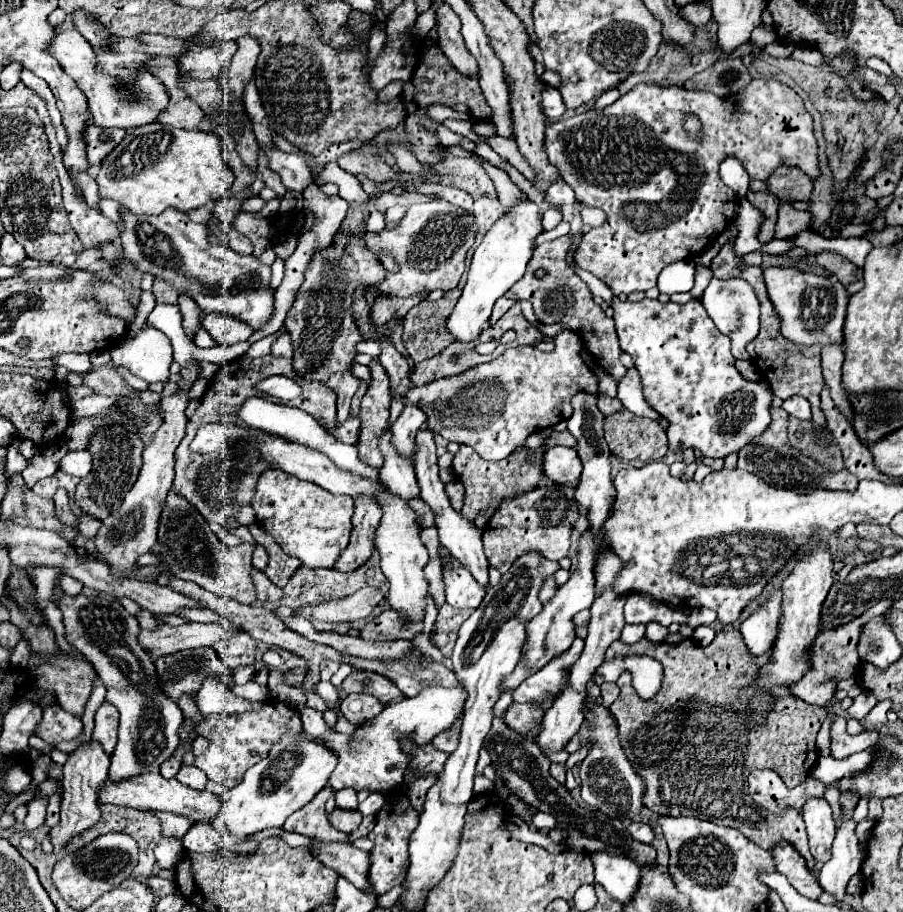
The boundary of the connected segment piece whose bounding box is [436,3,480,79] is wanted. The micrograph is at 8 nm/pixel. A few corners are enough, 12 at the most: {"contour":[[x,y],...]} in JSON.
{"contour":[[436,11],[438,45],[462,75],[478,79],[478,61],[460,35],[458,15]]}

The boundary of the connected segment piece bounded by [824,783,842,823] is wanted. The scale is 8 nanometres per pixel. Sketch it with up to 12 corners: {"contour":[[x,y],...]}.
{"contour":[[838,783],[826,785],[824,799],[834,811],[834,821],[840,823],[840,789]]}

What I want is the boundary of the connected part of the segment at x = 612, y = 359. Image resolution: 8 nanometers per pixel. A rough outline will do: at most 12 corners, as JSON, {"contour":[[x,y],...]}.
{"contour":[[572,241],[534,249],[512,285],[538,323],[580,335],[596,365],[624,377],[614,321],[566,263]]}

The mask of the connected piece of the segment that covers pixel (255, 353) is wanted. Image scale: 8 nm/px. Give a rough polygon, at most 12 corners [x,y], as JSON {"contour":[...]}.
{"contour":[[268,337],[252,343],[246,357],[270,355],[270,343],[276,337]]}

